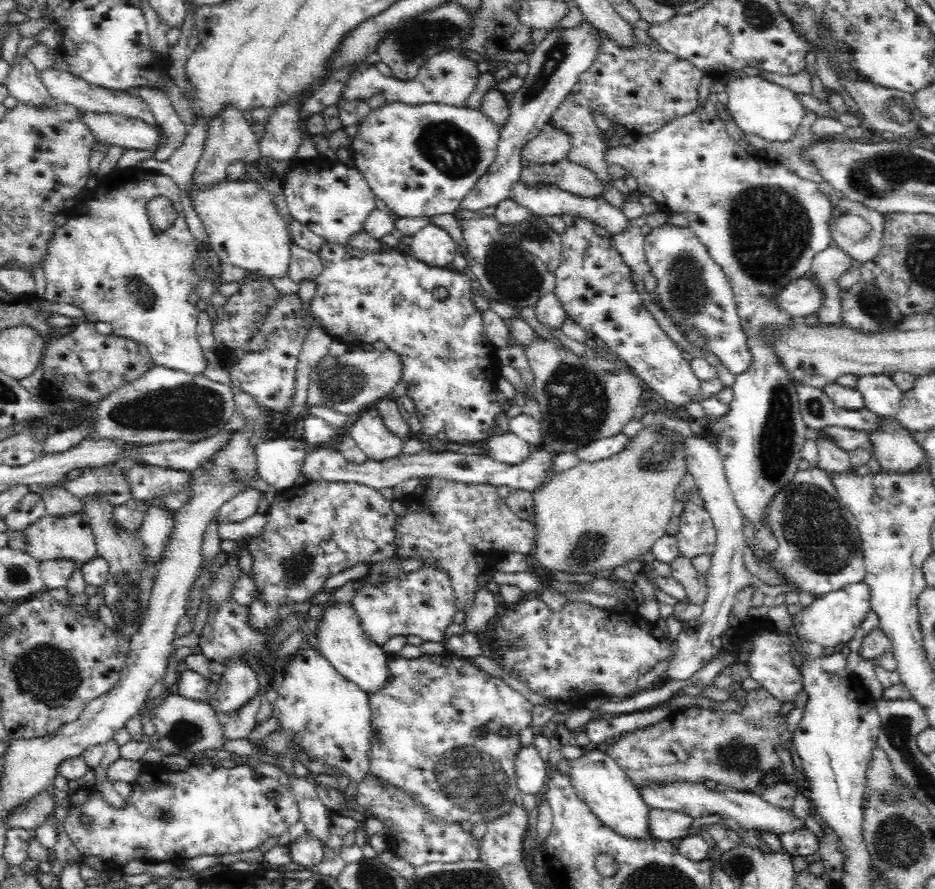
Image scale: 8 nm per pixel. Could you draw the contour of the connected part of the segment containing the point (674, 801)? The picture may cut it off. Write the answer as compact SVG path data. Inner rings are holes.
M689 782L670 784L670 786L648 786L640 790L640 793L650 809L682 811L693 819L708 814L718 814L724 819L738 822L746 830L761 830L761 832L771 832L776 835L794 834L807 828L804 818L796 816L793 810L774 805L759 794L738 792L732 789L713 791L704 784L689 784Z

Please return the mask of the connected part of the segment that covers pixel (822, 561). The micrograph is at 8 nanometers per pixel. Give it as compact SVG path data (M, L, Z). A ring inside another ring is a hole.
M817 464L807 470L801 470L794 478L786 483L768 502L763 510L763 522L771 532L771 536L778 543L772 554L764 555L758 563L768 572L782 572L786 584L798 588L798 592L806 592L814 599L821 598L834 590L841 590L844 586L863 582L866 570L862 548L862 539L858 528L846 520L845 509L838 502L838 491L832 484L832 476L822 470Z

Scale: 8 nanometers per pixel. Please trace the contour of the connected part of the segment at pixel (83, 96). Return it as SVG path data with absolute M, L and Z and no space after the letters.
M53 67L40 71L38 77L40 77L40 81L42 81L48 93L60 105L70 105L70 107L84 112L124 114L130 118L140 118L145 124L150 126L157 125L154 114L148 109L148 105L142 99L132 96L131 91L99 89L96 86L88 84L88 82L82 81L78 76L71 74L69 71L62 72L62 70L54 70Z

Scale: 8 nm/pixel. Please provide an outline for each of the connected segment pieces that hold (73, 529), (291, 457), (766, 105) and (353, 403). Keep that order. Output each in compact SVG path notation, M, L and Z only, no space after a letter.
M70 514L64 518L44 515L40 520L21 530L23 551L39 564L47 561L65 559L74 563L86 564L96 558L95 536L90 528L88 517L82 514Z
M290 434L275 436L256 443L253 453L256 470L262 480L280 492L296 486L295 480L307 455L304 441L294 439Z
M742 76L725 84L729 117L746 134L754 134L768 142L788 142L797 133L806 110L789 89L765 82L758 76Z
M376 349L372 351L347 350L345 354L338 356L338 358L327 355L318 364L314 365L314 368L309 372L307 401L305 404L308 408L310 406L325 406L353 419L353 415L357 417L369 408L373 408L382 398L391 396L394 386L401 380L402 373L400 357L389 349L384 352Z

